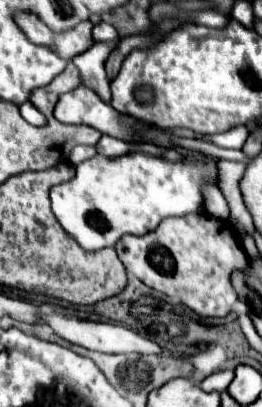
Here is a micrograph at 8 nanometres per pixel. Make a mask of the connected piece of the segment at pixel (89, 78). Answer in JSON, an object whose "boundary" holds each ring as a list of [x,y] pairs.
{"boundary":[[[120,39],[114,41],[104,41],[104,43],[94,43],[86,53],[76,55],[72,63],[78,67],[82,81],[86,87],[90,87],[94,93],[102,97],[102,101],[110,103],[110,81],[106,79],[104,63],[108,55],[118,47]]]}

